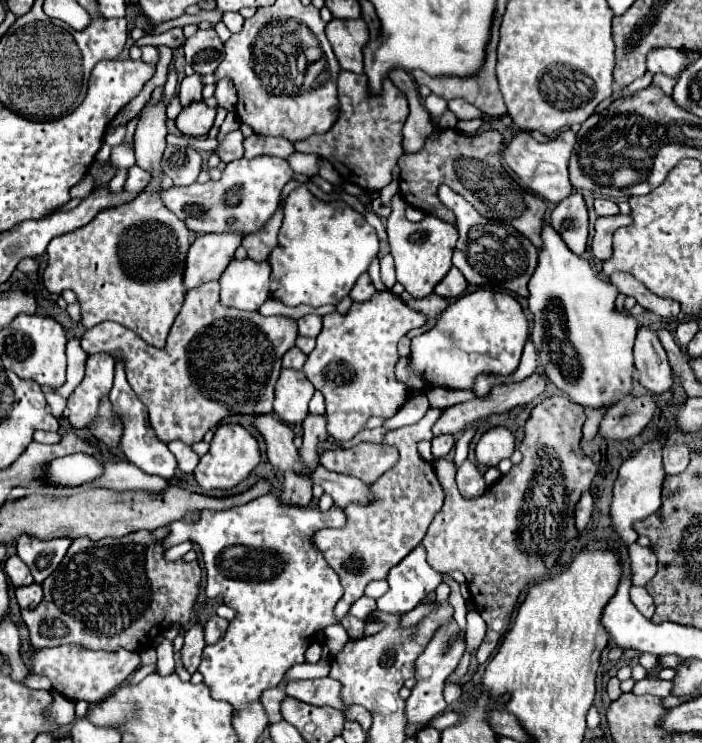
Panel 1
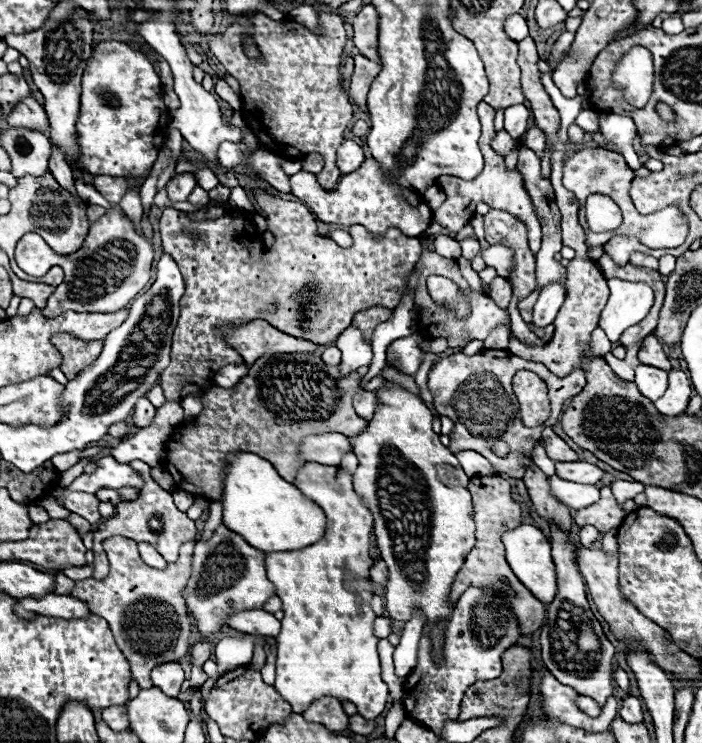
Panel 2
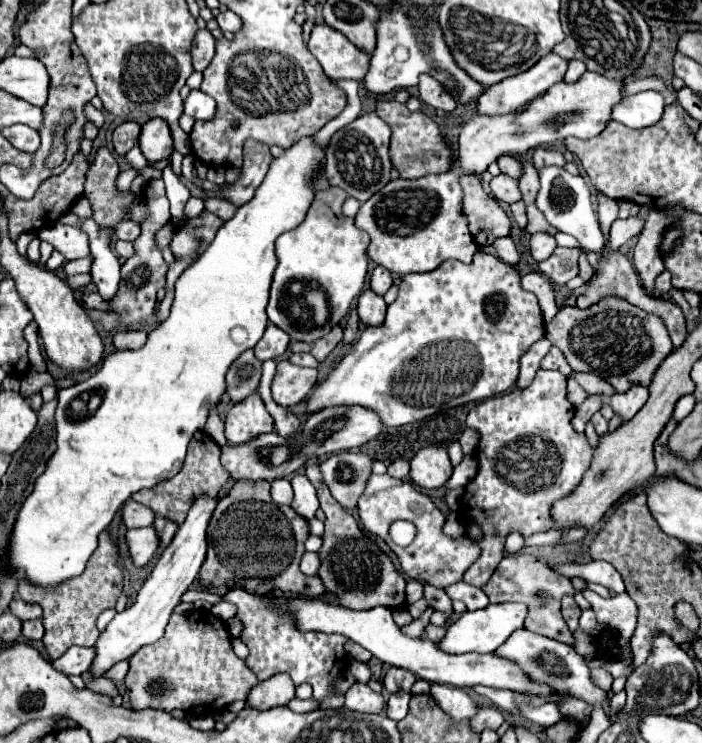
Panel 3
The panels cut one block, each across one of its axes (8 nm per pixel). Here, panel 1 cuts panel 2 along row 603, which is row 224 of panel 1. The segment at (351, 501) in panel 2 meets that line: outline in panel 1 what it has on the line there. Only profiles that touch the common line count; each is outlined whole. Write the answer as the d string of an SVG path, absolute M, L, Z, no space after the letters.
M300 186L292 190L284 202L284 222L278 232L278 244L270 252L270 292L272 298L280 300L286 306L298 306L298 304L310 304L314 308L332 304L336 306L342 298L350 294L360 274L364 274L370 266L370 262L378 256L378 236L376 230L366 222L364 214L356 212L344 202L322 202L318 200L308 188Z

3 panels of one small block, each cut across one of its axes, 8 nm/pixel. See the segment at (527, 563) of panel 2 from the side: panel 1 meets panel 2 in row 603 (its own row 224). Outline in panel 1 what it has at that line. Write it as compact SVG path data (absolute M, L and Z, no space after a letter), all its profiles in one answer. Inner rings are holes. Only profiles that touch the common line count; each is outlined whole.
M544 222L542 248L538 250L538 266L529 280L528 290L528 309L534 316L530 340L536 344L536 348L542 348L539 357L546 378L552 384L556 384L562 392L566 392L570 400L580 404L582 408L602 410L612 406L620 396L630 396L634 384L632 346L634 346L638 322L632 316L616 312L614 308L614 300L618 296L616 286L612 286L608 280L602 280L592 270L592 264L586 258L568 252L564 240L560 238L560 234L556 234L556 230L548 226L548 222ZM557 303L568 338L576 348L576 352L580 354L582 372L580 378L574 382L574 386L570 386L564 380L560 370L546 356L548 346L544 342L546 336L544 312L548 306L557 306Z

